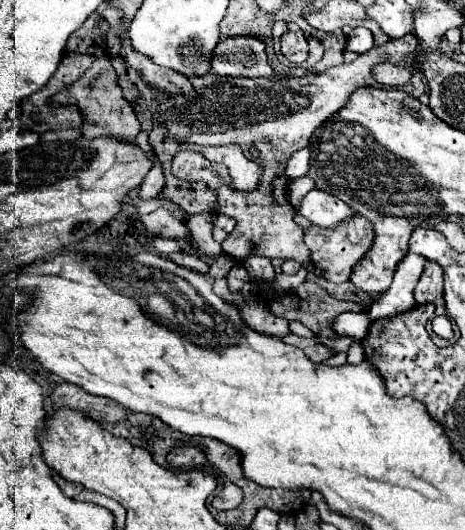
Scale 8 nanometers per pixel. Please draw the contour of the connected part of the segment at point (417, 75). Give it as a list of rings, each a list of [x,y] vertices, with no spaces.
[[[414,71],[414,77],[412,77],[412,81],[410,81],[408,85],[402,85],[400,89],[404,89],[406,93],[410,93],[412,97],[420,97],[420,95],[424,93],[424,89],[426,89],[424,75],[422,75],[420,71]]]

